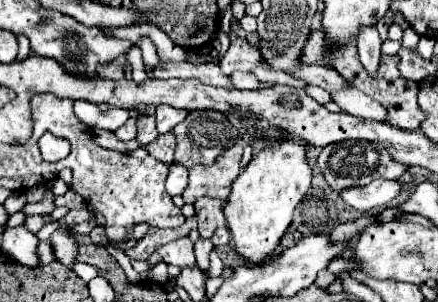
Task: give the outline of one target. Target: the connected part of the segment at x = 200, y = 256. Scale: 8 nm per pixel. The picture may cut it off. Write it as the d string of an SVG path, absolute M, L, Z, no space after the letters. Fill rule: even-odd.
M198 238L194 246L196 246L196 264L200 266L200 270L208 272L208 254L214 250L214 244L206 238Z

